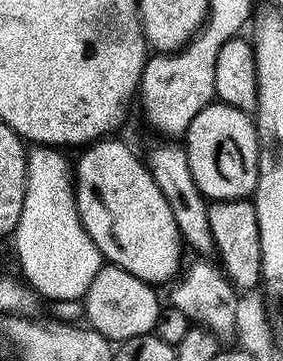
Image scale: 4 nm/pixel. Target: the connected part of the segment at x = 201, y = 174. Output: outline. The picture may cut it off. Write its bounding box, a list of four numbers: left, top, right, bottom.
[183,103,259,201]

